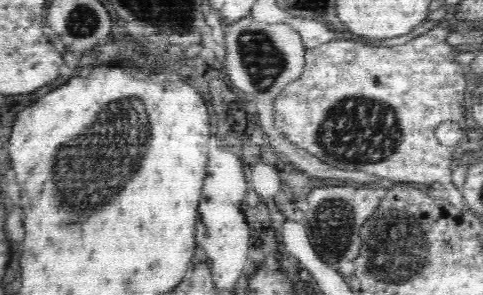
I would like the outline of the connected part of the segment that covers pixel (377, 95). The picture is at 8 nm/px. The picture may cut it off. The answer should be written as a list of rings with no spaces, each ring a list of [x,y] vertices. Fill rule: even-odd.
[[[435,26],[405,44],[392,47],[338,39],[319,44],[316,48],[306,48],[303,73],[286,84],[272,104],[274,121],[281,136],[334,168],[366,172],[396,183],[432,186],[432,182],[440,182],[450,204],[457,210],[466,210],[464,197],[451,179],[453,168],[450,168],[450,162],[454,148],[442,146],[435,133],[442,122],[464,122],[466,126],[466,110],[462,108],[466,80],[462,66],[454,62],[458,52],[454,52],[452,45],[445,41],[451,32]]]

